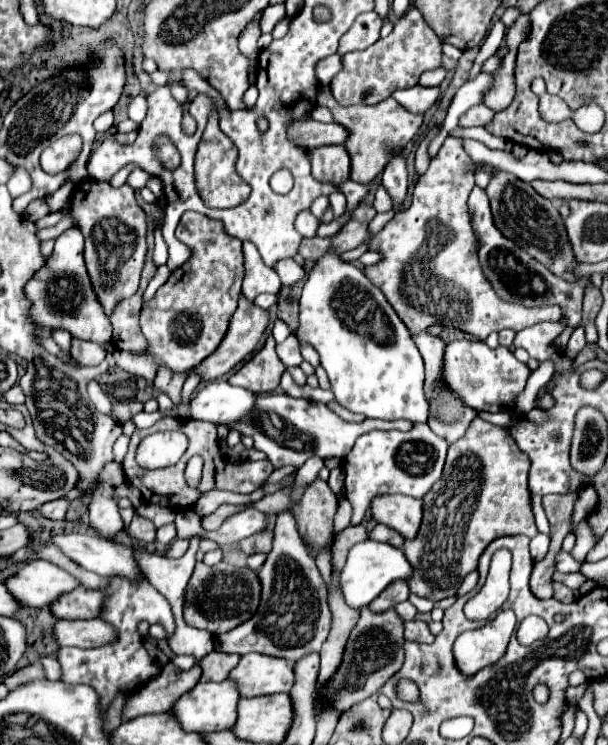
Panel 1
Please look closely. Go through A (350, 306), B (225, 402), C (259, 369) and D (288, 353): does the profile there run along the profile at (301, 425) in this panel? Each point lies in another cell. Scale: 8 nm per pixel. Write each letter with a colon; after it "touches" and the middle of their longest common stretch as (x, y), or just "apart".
A: touches (391, 420)
B: touches (248, 411)
C: touches (271, 392)
D: apart

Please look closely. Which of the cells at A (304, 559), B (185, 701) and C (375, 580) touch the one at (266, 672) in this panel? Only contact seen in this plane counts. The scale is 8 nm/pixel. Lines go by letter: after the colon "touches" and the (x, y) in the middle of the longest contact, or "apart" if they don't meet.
A: touches (268, 656)
B: touches (236, 687)
C: apart

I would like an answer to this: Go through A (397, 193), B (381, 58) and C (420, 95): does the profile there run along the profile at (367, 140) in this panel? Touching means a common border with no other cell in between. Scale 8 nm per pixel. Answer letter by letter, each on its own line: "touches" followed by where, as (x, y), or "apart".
A: touches (388, 159)
B: touches (355, 104)
C: touches (405, 106)

